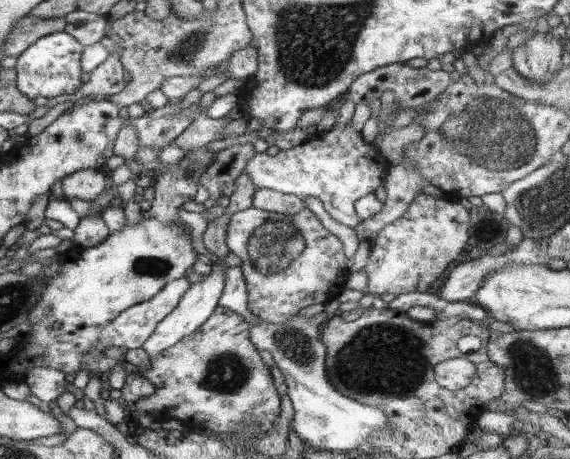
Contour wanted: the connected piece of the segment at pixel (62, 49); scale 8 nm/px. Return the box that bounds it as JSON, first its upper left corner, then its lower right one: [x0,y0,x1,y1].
[16,31,85,101]

